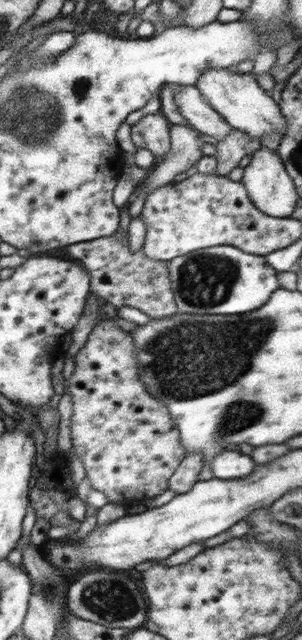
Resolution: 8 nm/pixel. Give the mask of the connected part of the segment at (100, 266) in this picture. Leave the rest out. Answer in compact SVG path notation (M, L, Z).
M117 232L87 242L78 242L67 247L67 254L76 261L81 261L93 274L93 294L117 309L123 306L135 307L148 314L152 319L161 319L175 315L180 311L175 304L171 280L168 276L169 261L147 258L141 250L131 252L129 236L126 232Z

